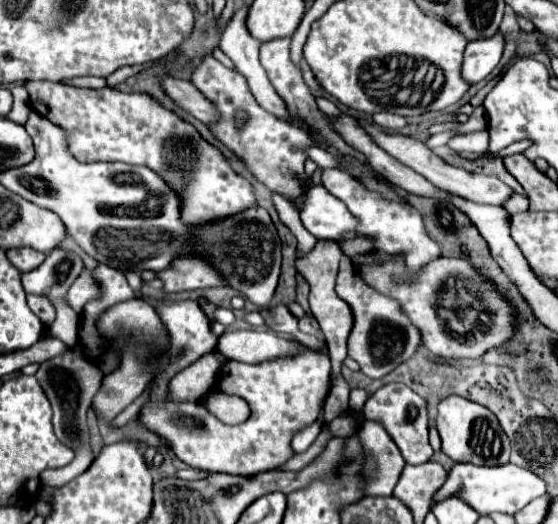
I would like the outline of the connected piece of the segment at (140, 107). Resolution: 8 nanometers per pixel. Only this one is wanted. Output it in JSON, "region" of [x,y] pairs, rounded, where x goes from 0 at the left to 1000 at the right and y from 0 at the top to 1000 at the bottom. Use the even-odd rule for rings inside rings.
{"region":[[[47,155],[43,166],[54,177],[54,197],[61,212],[79,219],[86,231],[97,239],[111,242],[122,261],[125,261],[125,288],[140,300],[140,307],[165,311],[165,307],[219,307],[219,311],[237,311],[237,315],[262,315],[272,326],[280,326],[290,342],[305,349],[312,365],[323,368],[330,380],[326,387],[326,418],[337,429],[366,429],[394,414],[419,410],[427,403],[437,403],[459,387],[455,380],[455,361],[452,353],[423,334],[412,319],[412,311],[398,300],[398,292],[369,273],[348,242],[330,235],[323,223],[312,216],[297,212],[294,204],[283,200],[265,181],[254,177],[215,177],[208,170],[186,166],[186,170],[140,170],[140,166],[122,166],[111,158],[93,158],[93,155]]]}

